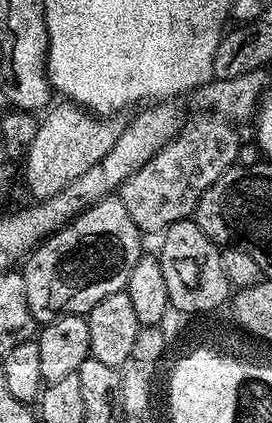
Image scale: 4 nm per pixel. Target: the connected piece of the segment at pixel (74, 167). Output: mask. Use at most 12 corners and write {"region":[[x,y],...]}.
{"region":[[67,100],[39,119],[22,159],[36,200],[114,148],[119,125]]}

